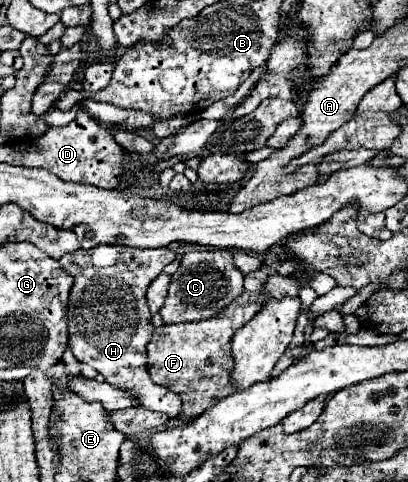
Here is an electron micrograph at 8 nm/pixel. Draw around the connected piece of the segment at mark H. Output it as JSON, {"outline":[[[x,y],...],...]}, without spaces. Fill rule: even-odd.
{"outline":[[[100,244],[90,250],[76,250],[68,252],[68,256],[60,258],[60,266],[64,272],[68,272],[74,278],[74,286],[70,290],[68,300],[68,332],[70,332],[70,348],[74,356],[96,368],[108,384],[122,388],[126,392],[132,392],[132,398],[138,406],[154,410],[154,412],[166,412],[170,418],[176,418],[180,414],[180,396],[176,396],[172,390],[158,386],[152,382],[148,370],[146,370],[146,344],[154,332],[154,326],[150,322],[150,310],[146,306],[146,288],[148,284],[164,270],[166,264],[176,260],[176,252],[170,248],[120,248],[118,244]]]}

